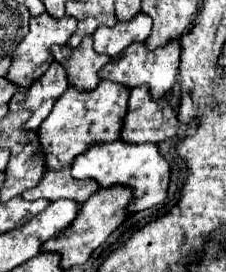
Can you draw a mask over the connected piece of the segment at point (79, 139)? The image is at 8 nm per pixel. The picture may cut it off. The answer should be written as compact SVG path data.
M101 81L95 91L75 91L69 87L55 103L55 111L41 123L39 141L45 151L45 163L49 169L61 169L71 165L73 159L95 141L117 141L123 129L123 115L127 111L129 87L121 83Z

